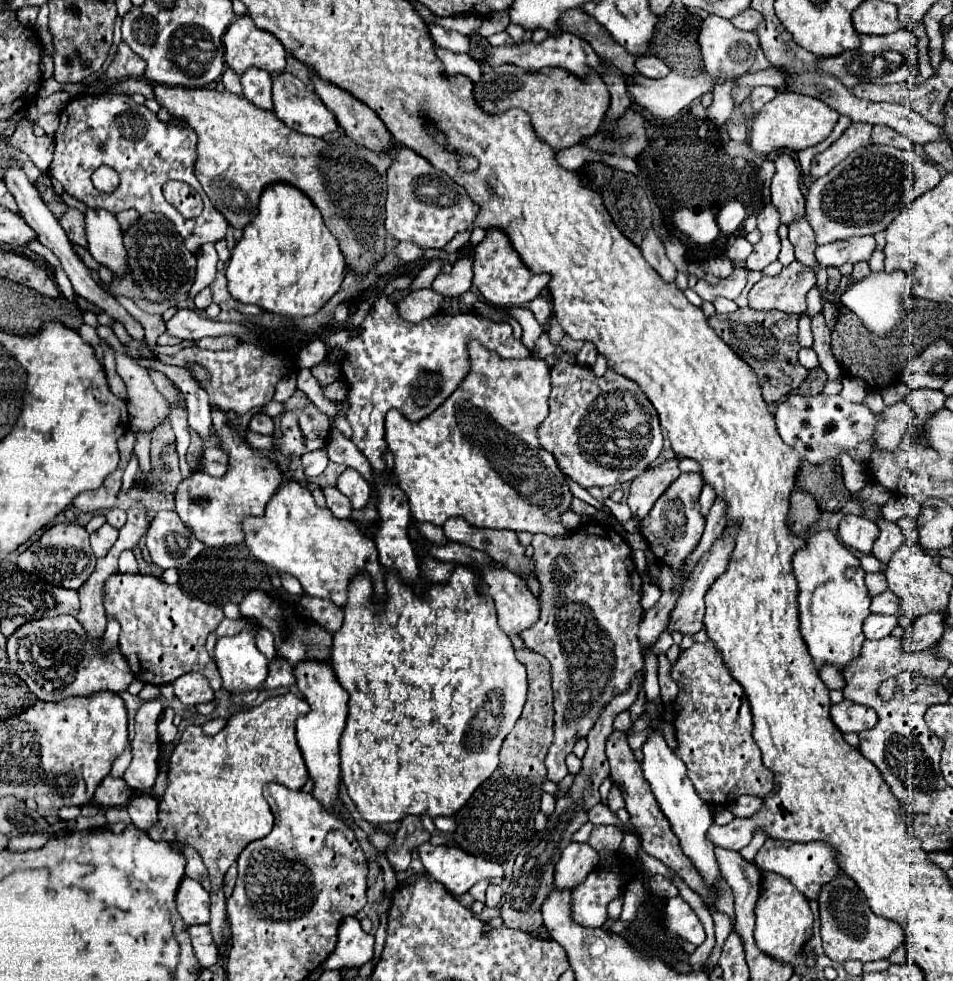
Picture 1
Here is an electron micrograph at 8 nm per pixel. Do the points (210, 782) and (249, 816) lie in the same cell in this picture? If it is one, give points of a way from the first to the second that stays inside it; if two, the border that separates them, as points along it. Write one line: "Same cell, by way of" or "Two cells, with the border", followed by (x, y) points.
Same cell, by way of (226, 787), (240, 808)

